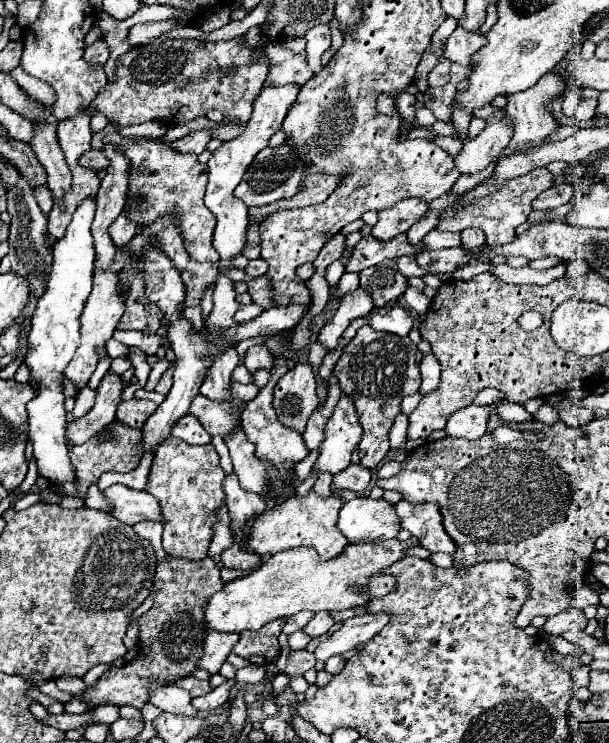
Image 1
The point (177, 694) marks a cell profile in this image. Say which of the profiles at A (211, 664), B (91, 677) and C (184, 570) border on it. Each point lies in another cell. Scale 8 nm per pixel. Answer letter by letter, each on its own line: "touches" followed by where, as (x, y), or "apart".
A: apart
B: apart
C: touches (158, 684)

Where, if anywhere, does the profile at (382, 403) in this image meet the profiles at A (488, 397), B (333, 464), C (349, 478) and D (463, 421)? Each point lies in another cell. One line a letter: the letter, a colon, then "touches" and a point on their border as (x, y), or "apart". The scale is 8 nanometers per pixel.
A: apart
B: touches (357, 415)
C: touches (365, 467)
D: apart

